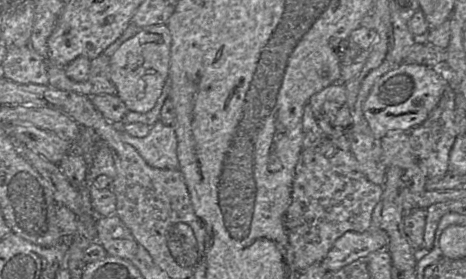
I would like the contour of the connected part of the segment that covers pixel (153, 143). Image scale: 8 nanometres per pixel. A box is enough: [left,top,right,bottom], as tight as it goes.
[117,119,179,170]

